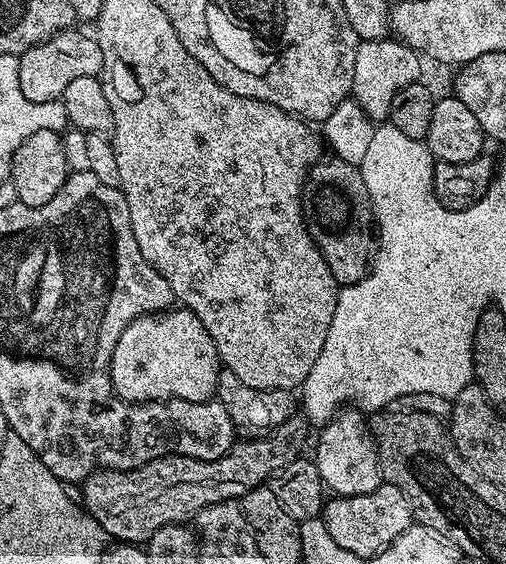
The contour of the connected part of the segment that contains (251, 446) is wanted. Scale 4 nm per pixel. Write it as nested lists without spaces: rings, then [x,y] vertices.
[[[291,417],[284,425],[280,425],[277,431],[260,439],[248,439],[235,442],[230,452],[222,459],[216,461],[200,461],[183,455],[165,455],[159,459],[153,459],[131,471],[107,471],[99,469],[93,471],[83,480],[81,489],[84,495],[83,507],[90,512],[91,517],[104,528],[111,540],[122,545],[142,545],[164,525],[173,523],[185,524],[186,518],[197,516],[208,505],[222,503],[226,499],[241,500],[252,489],[263,486],[273,479],[274,474],[284,465],[288,465],[293,459],[299,458],[302,442],[306,439],[305,418]]]

